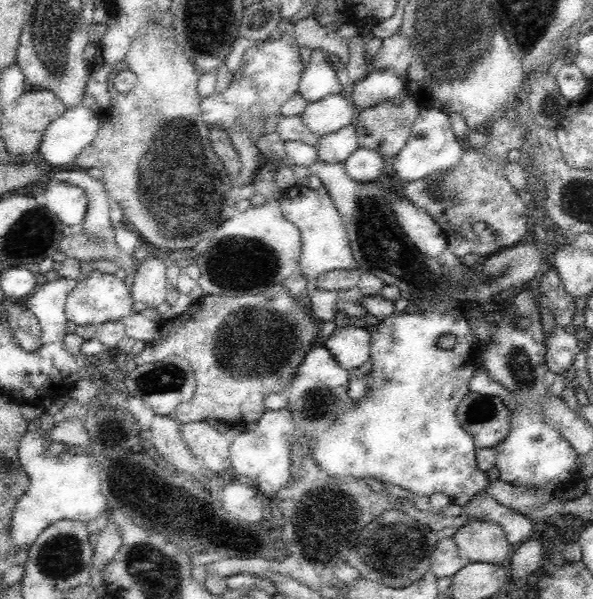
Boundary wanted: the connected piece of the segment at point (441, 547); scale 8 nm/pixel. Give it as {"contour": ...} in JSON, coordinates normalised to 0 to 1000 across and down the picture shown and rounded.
{"contour":[[[745,896],[727,927],[725,953],[739,963],[762,963],[779,947],[791,942],[788,932],[779,930],[771,918],[764,898]]]}

